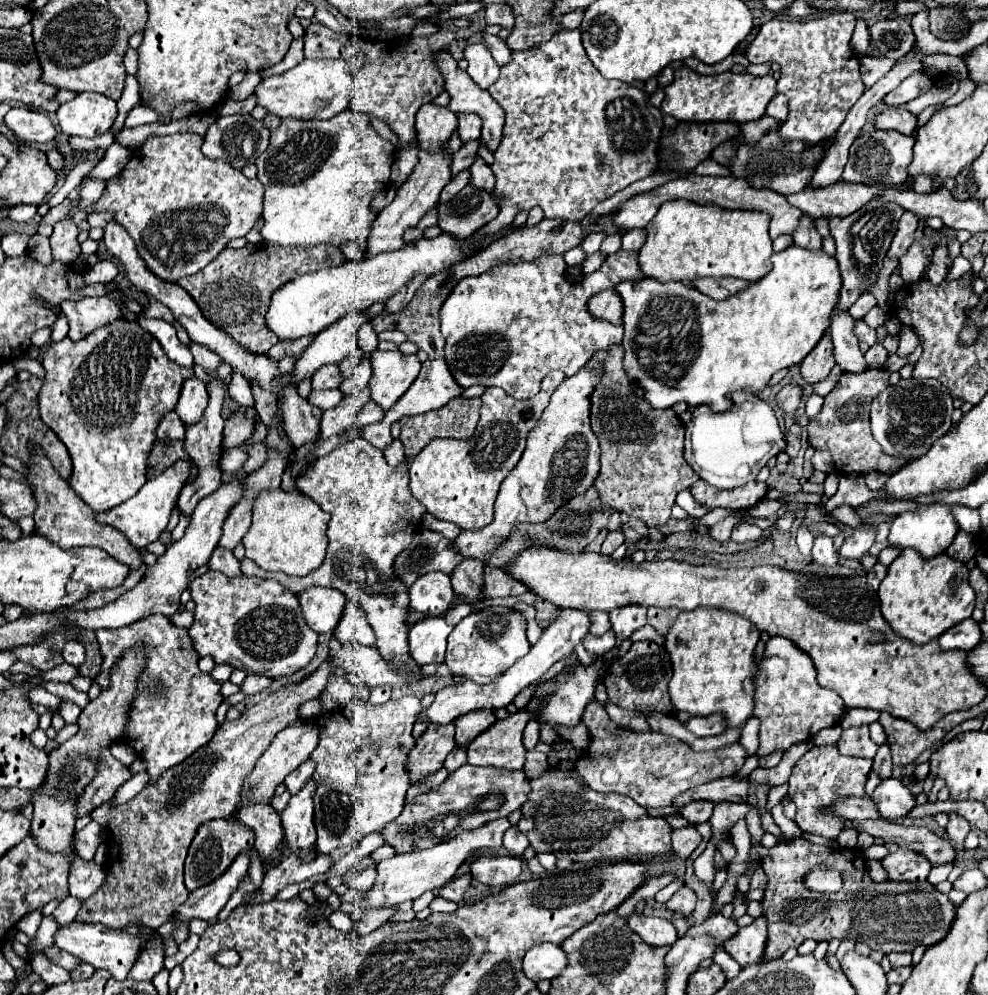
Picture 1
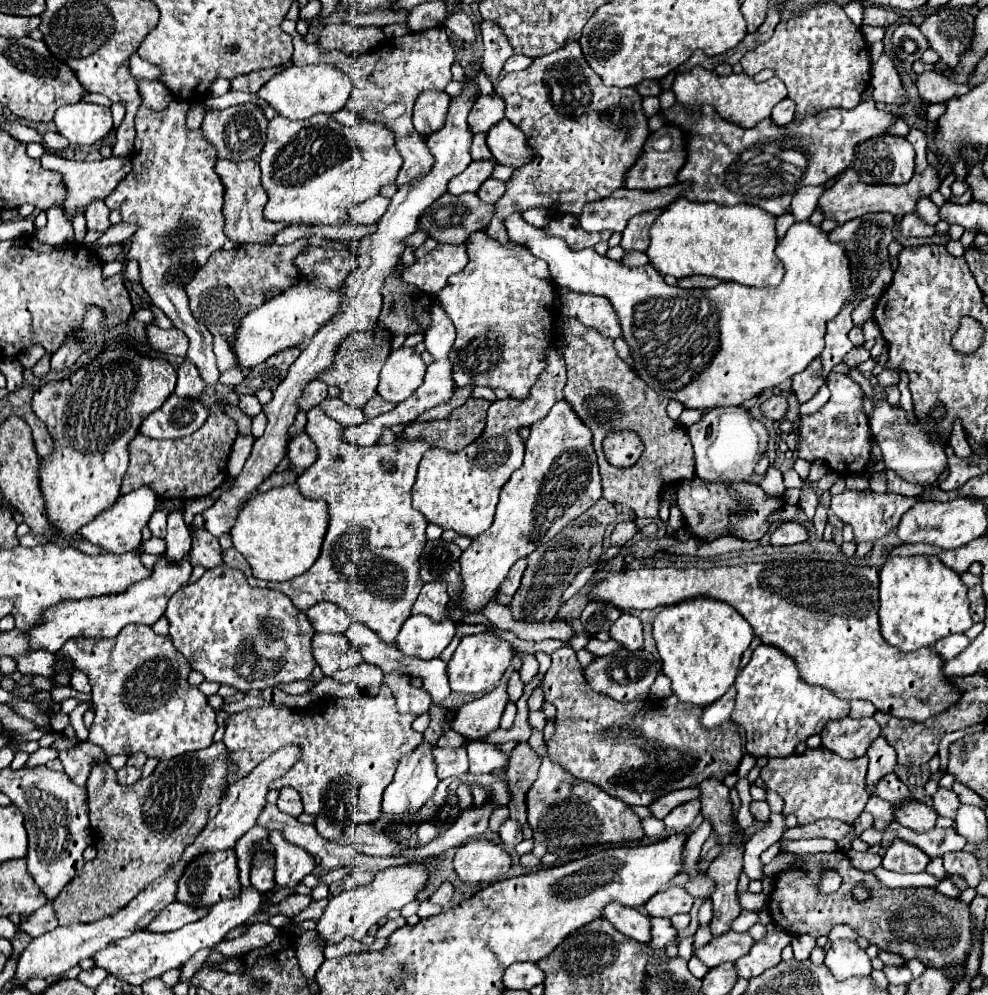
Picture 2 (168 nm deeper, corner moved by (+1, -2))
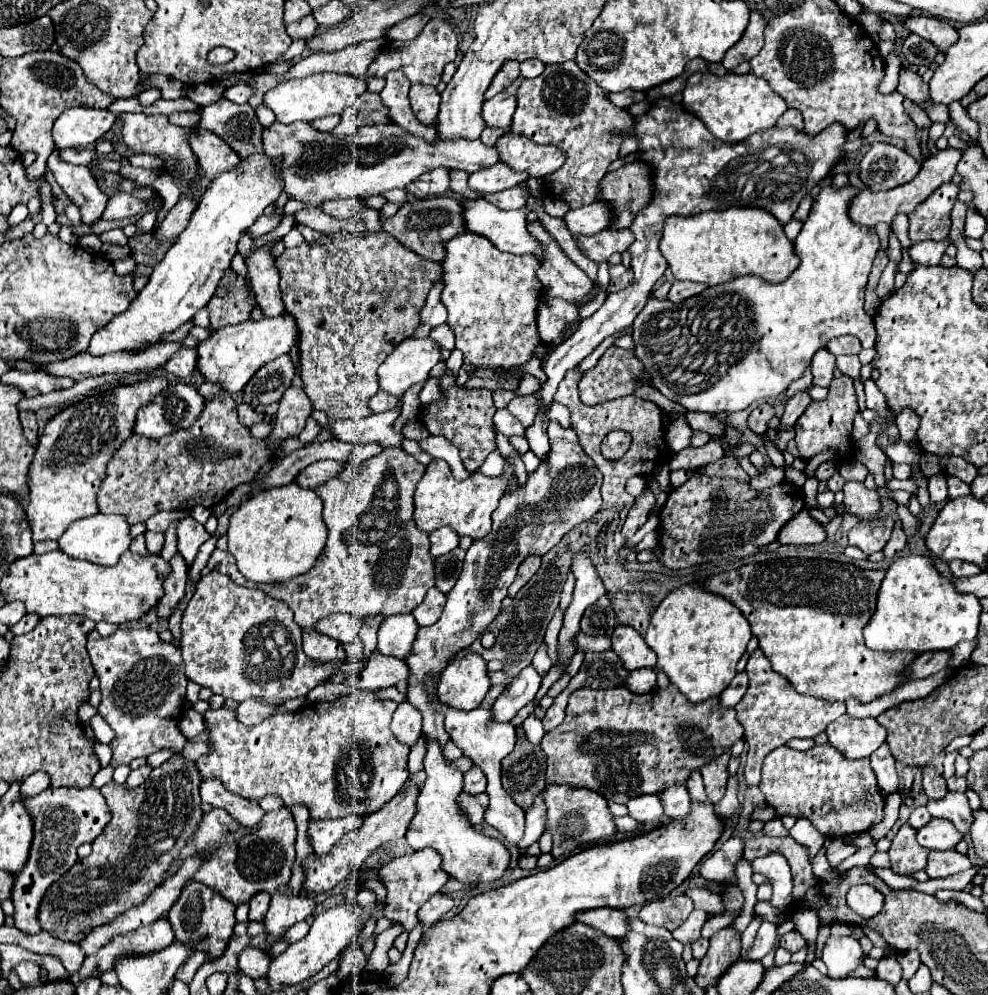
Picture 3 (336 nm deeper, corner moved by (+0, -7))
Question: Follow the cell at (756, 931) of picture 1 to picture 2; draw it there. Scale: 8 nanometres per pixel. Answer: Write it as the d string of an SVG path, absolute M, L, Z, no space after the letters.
M768 924L768 936L762 942L754 942L752 952L748 952L748 956L740 958L736 962L738 968L738 976L740 978L754 978L760 976L764 970L778 966L780 962L780 952L786 944L790 944L790 934L776 928L774 924Z

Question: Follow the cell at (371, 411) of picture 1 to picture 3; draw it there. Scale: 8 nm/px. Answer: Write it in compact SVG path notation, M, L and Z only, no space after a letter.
M379 391L377 395L373 395L373 399L369 399L369 407L373 413L381 413L381 411L391 411L397 407L397 397Z

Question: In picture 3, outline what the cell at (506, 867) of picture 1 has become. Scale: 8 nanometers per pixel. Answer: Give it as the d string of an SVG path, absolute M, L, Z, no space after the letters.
M427 741L425 771L427 779L417 799L417 813L409 825L409 833L405 835L407 843L413 849L433 847L435 851L439 851L443 857L443 869L457 881L489 883L499 879L509 867L509 851L497 839L475 831L461 815L461 809L457 807L457 795L463 789L463 775L447 765L441 747L431 741Z

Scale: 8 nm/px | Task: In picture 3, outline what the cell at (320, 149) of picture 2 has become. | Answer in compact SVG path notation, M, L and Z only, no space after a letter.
M279 123L263 131L265 155L279 157L277 173L283 181L283 191L307 207L319 207L325 201L343 197L369 197L395 187L405 187L415 181L423 171L433 167L463 169L473 173L499 161L495 147L485 147L479 139L439 139L435 145L409 135L399 125L367 125L349 137L337 137L333 133L317 131L309 123Z

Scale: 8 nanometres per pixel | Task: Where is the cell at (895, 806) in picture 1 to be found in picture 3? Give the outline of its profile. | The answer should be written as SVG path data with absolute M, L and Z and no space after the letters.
M933 817L929 825L917 829L917 841L925 849L953 849L963 835L955 829L953 823Z

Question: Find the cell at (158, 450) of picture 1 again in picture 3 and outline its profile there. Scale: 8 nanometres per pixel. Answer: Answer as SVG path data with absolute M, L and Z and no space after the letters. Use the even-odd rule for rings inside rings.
M219 393L205 403L205 409L187 431L161 439L147 439L133 433L107 465L107 477L97 495L103 513L123 513L135 525L159 511L189 511L195 505L215 507L237 485L247 483L273 457L265 441L249 435L237 421L235 401ZM259 463L259 467L257 467Z

